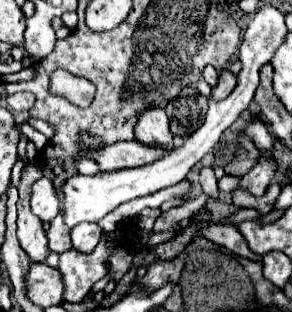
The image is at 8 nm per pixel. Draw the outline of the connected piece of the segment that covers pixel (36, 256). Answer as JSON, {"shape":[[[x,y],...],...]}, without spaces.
{"shape":[[[29,164],[23,170],[21,184],[19,184],[17,240],[19,240],[19,246],[25,250],[25,254],[31,258],[31,262],[45,262],[45,258],[49,254],[43,224],[41,224],[41,220],[35,218],[35,214],[31,212],[31,206],[29,206],[29,184],[33,184],[33,180],[37,180],[41,176],[43,176],[41,168],[35,168],[33,164]]]}

